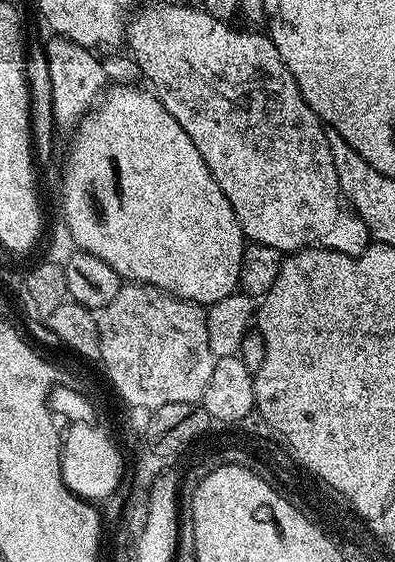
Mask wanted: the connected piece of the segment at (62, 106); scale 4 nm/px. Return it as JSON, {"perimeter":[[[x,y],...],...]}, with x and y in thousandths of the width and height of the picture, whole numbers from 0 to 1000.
{"perimeter":[[[132,62],[124,68],[111,89],[127,119],[137,212],[154,231],[162,228],[182,233],[220,206],[246,174],[266,164],[276,144],[263,132],[261,112],[243,103],[246,96],[235,89],[149,62]]]}

